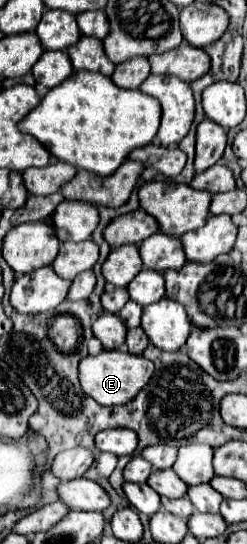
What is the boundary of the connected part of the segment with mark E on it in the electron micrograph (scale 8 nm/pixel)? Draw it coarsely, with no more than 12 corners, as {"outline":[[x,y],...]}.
{"outline":[[102,351],[80,361],[80,385],[100,405],[124,405],[150,381],[142,355]]}

